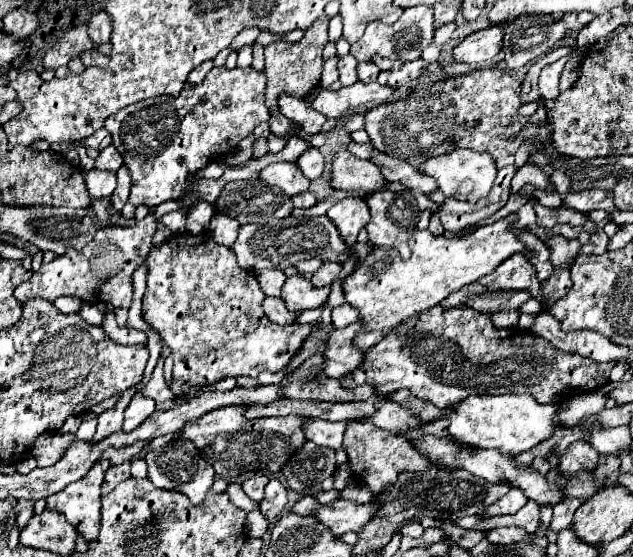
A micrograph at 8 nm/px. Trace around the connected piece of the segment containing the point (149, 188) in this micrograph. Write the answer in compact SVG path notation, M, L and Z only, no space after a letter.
M213 68L201 84L185 84L177 98L157 96L143 102L131 104L121 112L105 120L105 130L113 136L113 146L121 152L123 162L131 174L131 194L129 204L133 206L157 206L167 200L183 202L197 194L203 178L199 172L211 162L221 162L231 150L247 138L253 128L269 120L269 108L265 106L265 86L267 76L253 68Z

